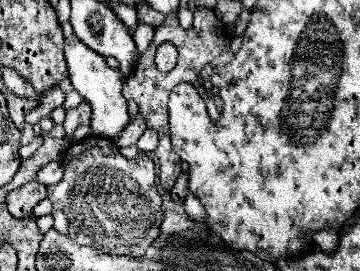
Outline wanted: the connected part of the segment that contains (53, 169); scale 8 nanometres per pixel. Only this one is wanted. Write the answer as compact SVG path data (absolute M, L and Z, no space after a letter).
M50 161L48 165L44 165L44 167L38 171L36 179L38 179L40 183L44 183L44 185L56 185L56 183L62 179L62 175L64 175L62 165L60 165L58 161Z

